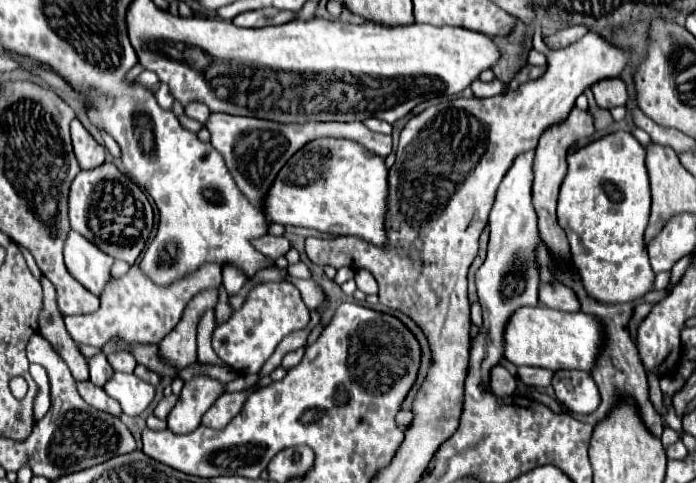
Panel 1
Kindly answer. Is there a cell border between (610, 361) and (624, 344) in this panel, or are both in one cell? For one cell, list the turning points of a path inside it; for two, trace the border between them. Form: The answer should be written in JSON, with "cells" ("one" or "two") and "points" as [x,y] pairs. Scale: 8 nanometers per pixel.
{"cells":"one","points":[[613,346]]}

